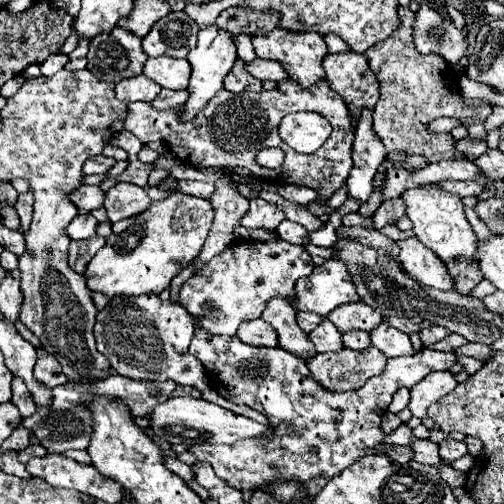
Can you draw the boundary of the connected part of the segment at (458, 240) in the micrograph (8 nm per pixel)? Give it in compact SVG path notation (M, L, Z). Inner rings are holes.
M423 184L417 188L409 188L401 196L407 204L407 216L413 222L415 236L431 248L443 262L451 258L467 258L475 260L475 248L477 248L477 236L471 228L471 224L465 218L465 206L457 194L451 194L439 184Z

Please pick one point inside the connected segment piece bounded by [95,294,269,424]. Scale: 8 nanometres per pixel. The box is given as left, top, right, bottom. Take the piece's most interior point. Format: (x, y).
(145, 338)

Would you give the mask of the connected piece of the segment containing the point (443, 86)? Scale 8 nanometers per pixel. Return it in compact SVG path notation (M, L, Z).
M399 6L401 10L401 24L397 30L385 38L383 42L371 46L365 56L369 60L369 68L375 72L375 76L381 82L381 98L373 112L375 132L383 140L387 152L403 150L407 154L423 154L427 162L439 162L439 160L453 160L453 158L465 158L463 154L453 150L453 136L433 136L427 132L427 124L433 118L441 116L453 116L463 120L463 126L471 126L473 122L483 122L489 114L489 106L481 108L469 108L463 104L461 96L455 96L457 90L457 78L455 70L445 64L441 56L423 56L415 52L413 46L413 12L405 6Z

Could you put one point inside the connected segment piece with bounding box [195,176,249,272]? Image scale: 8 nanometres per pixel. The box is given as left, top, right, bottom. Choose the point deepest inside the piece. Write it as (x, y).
(230, 206)

